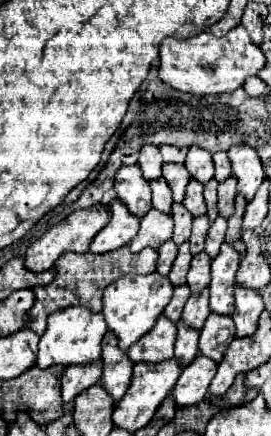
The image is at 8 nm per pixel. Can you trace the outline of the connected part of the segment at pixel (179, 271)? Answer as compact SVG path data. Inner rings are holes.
M184 242L184 246L178 248L178 256L176 256L176 260L172 264L172 270L168 274L168 278L174 286L186 284L186 272L190 268L190 260L192 260L192 254L188 250L188 242Z

